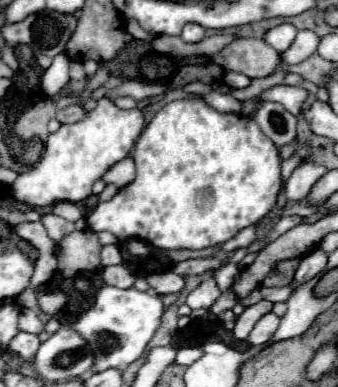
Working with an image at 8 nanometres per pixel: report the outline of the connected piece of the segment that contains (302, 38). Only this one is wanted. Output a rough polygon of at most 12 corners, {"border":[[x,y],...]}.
{"border":[[308,29],[298,31],[282,61],[298,65],[316,53],[320,41]]}

